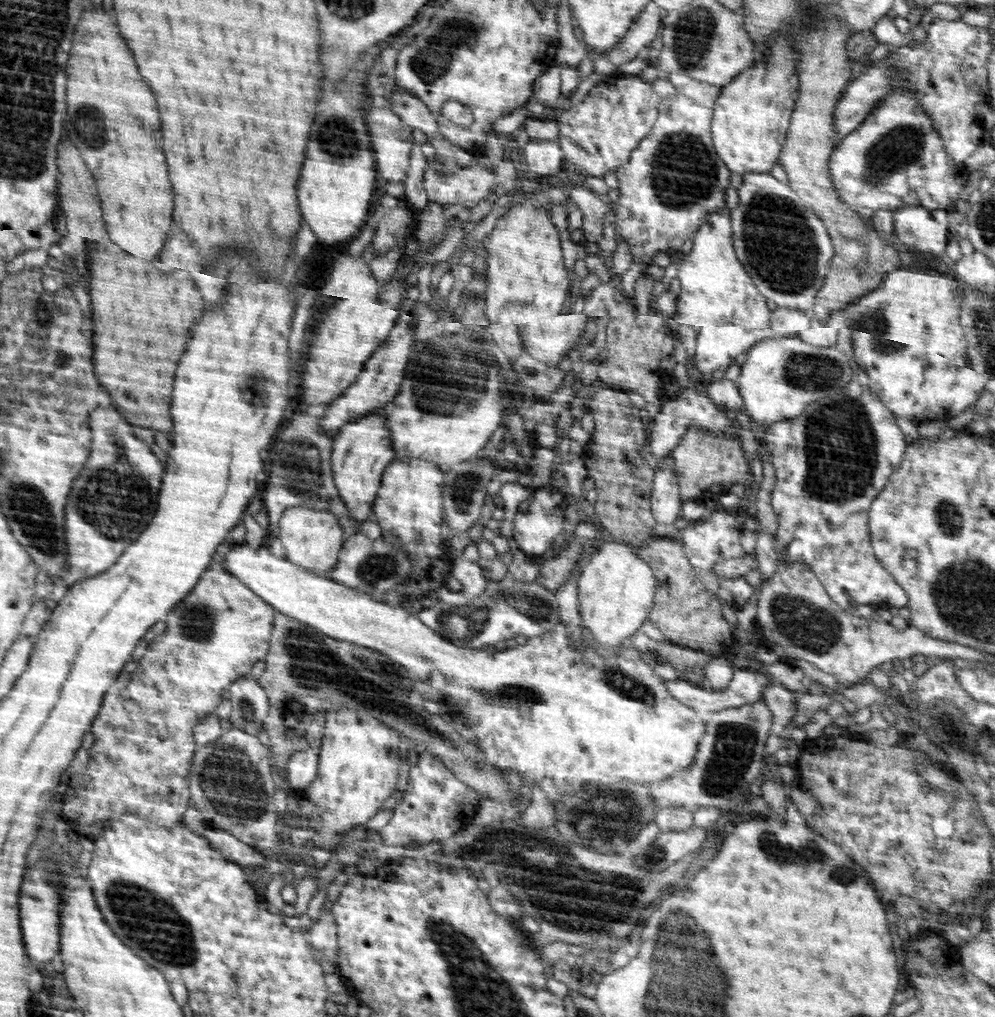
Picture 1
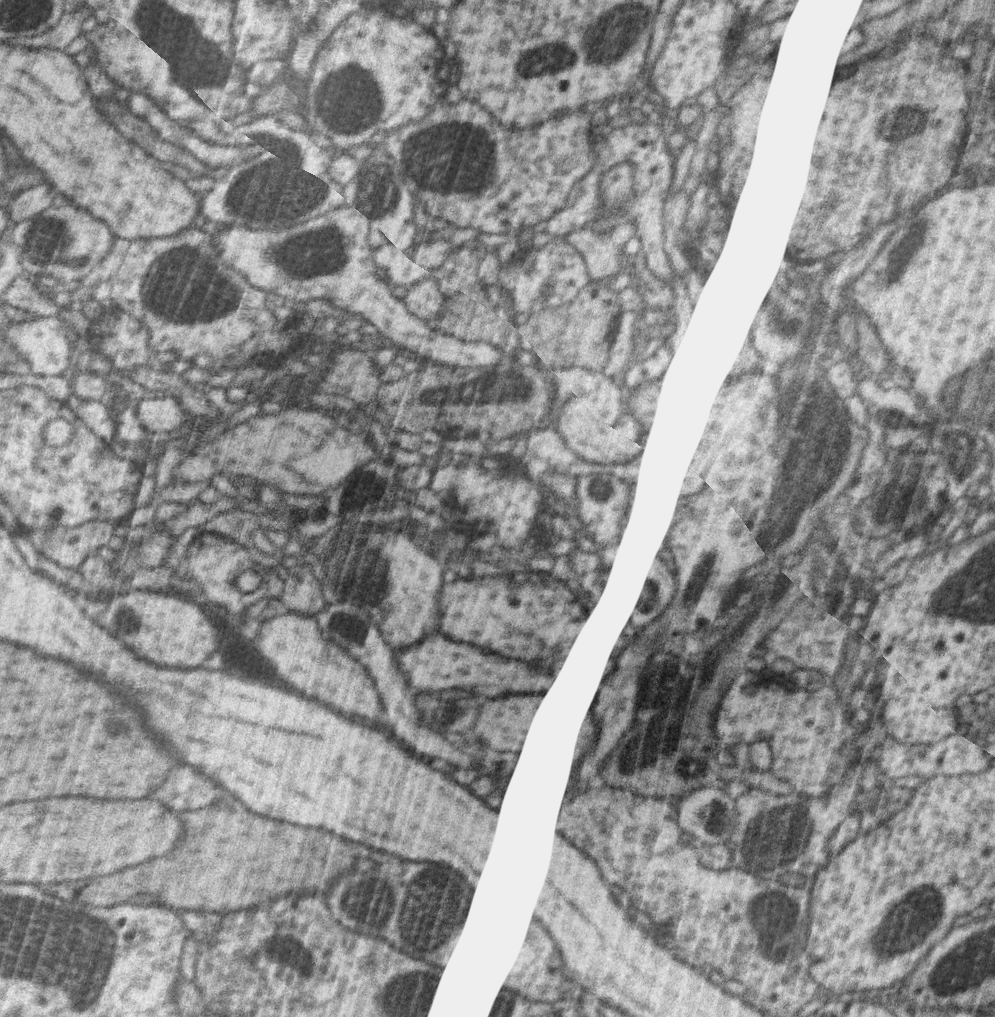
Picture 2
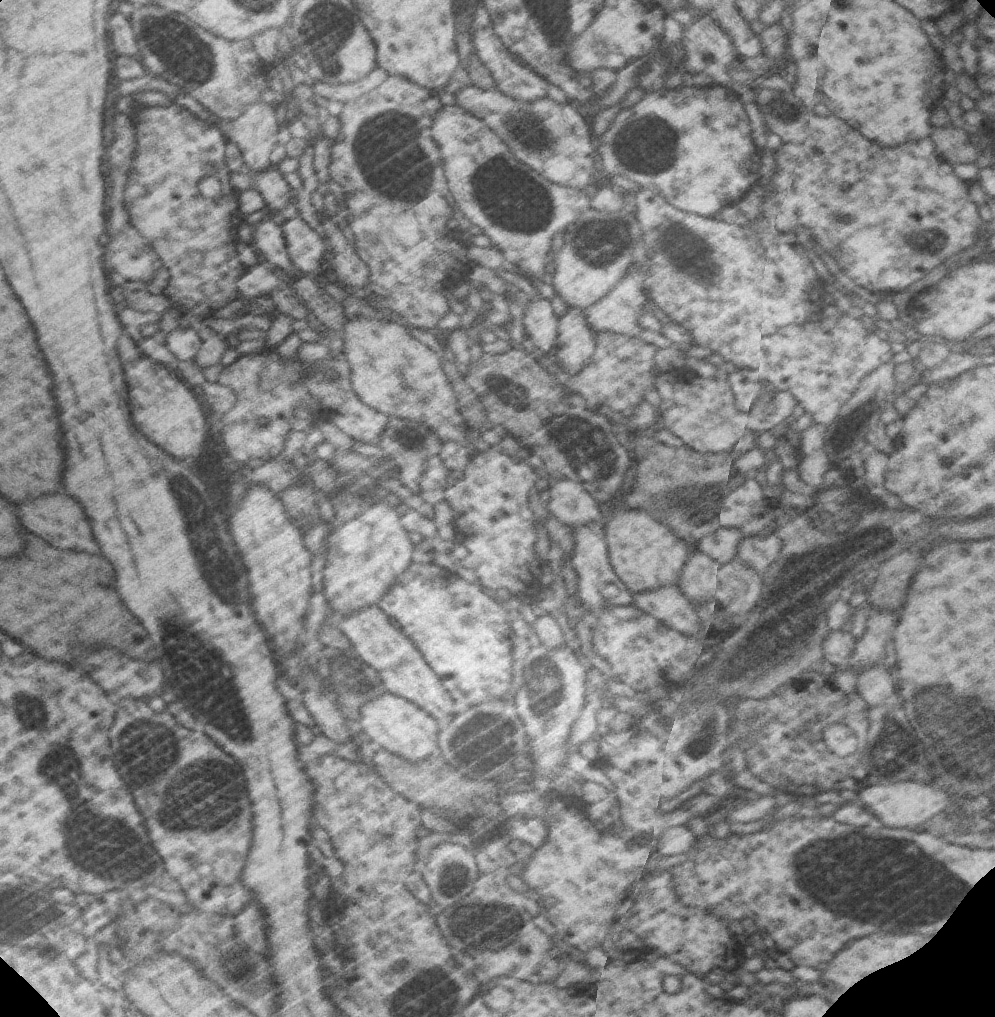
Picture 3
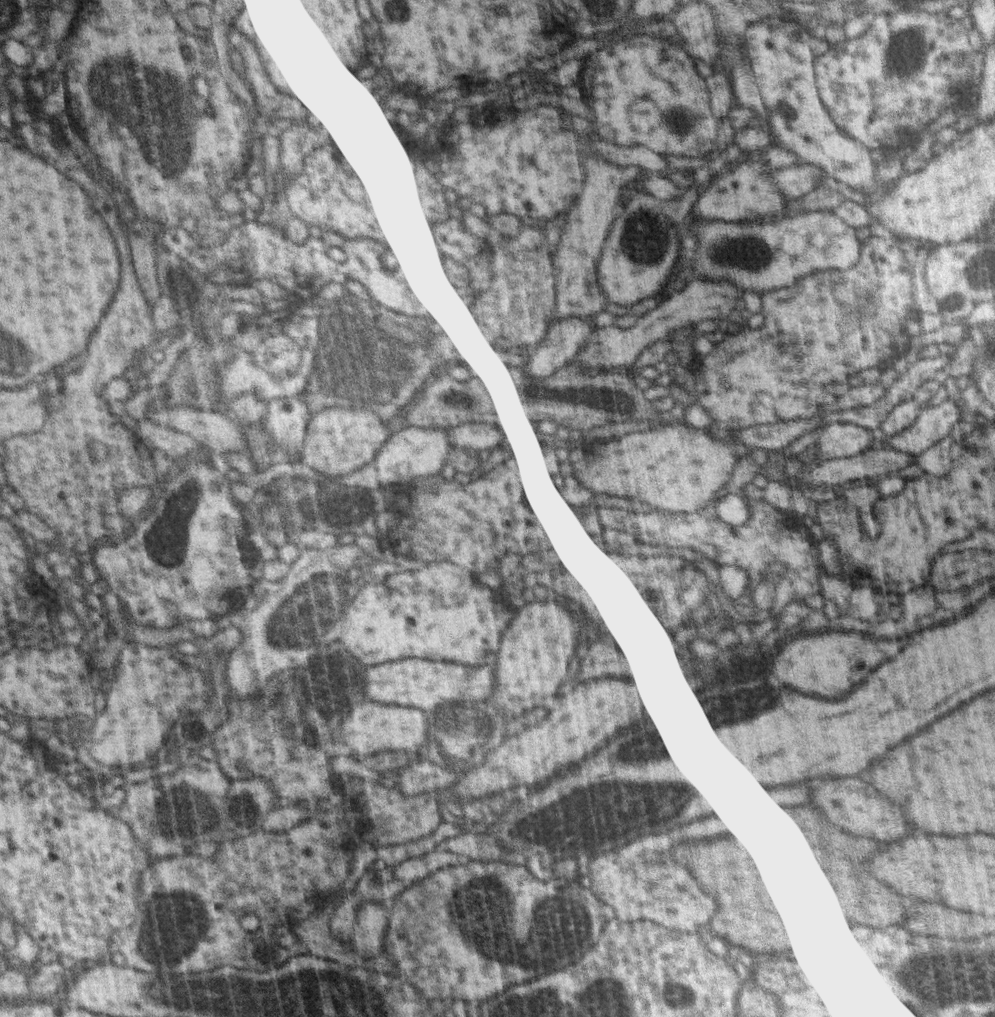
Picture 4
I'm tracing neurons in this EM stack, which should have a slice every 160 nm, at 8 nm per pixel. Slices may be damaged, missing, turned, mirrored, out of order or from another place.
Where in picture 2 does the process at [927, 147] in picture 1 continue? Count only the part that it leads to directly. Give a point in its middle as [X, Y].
[178, 48]

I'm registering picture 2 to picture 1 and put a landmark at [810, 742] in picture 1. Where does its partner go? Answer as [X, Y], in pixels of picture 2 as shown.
[721, 217]

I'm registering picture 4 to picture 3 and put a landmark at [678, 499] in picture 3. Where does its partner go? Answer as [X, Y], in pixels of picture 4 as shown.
[376, 364]

